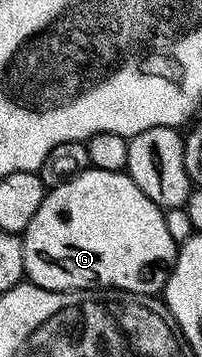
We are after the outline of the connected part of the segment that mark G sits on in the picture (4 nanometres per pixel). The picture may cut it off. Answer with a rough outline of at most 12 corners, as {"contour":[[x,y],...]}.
{"contour":[[89,167],[22,233],[30,283],[154,296],[177,245],[126,171]]}

